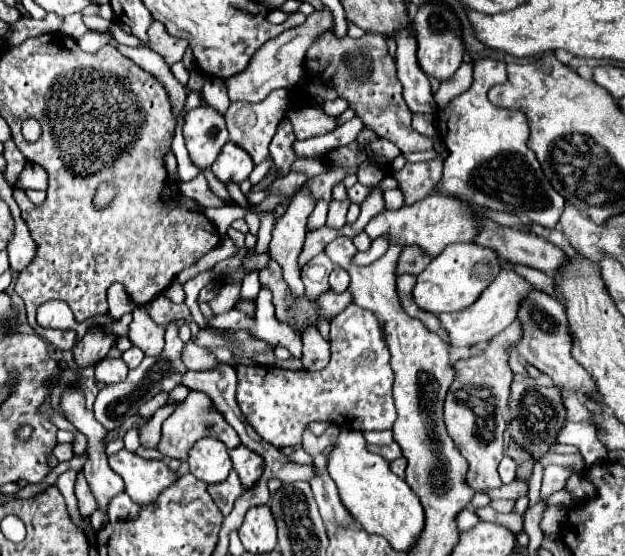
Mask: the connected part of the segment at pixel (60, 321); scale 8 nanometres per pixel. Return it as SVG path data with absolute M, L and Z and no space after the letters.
M52 300L44 303L37 310L36 320L38 324L44 328L61 329L61 330L75 330L76 343L79 343L85 335L85 330L91 324L111 324L115 319L108 315L96 315L90 317L82 323L77 323L72 312L66 302L60 300Z

